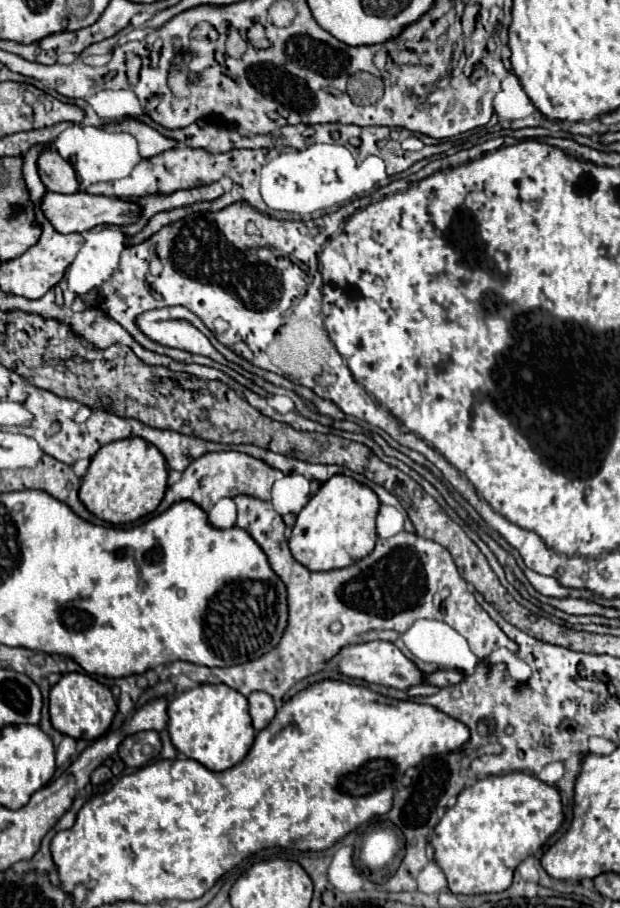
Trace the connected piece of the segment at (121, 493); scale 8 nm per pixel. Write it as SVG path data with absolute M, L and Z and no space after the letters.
M141 438L109 442L97 450L81 480L79 500L97 518L111 524L125 524L151 514L167 488L167 462L161 452Z

